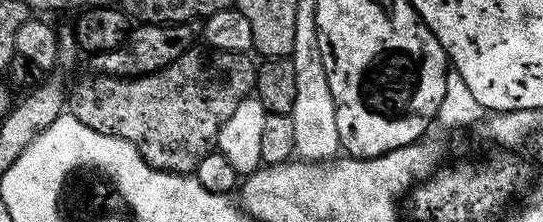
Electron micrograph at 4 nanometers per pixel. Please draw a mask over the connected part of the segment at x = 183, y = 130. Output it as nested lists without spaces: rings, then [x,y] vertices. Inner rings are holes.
[[[194,46],[182,58],[170,62],[157,72],[145,76],[101,76],[88,74],[85,80],[71,85],[66,96],[67,115],[78,118],[90,130],[114,135],[130,142],[150,167],[158,171],[195,173],[198,162],[216,148],[216,139],[222,130],[222,122],[238,110],[243,100],[253,95],[256,87],[257,65],[252,64],[251,55],[230,50],[218,50],[207,46]]]

